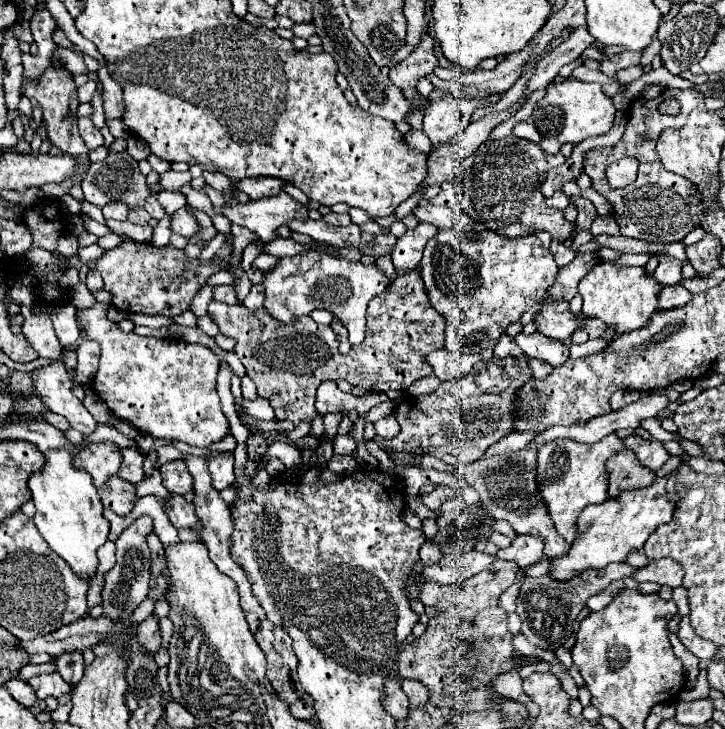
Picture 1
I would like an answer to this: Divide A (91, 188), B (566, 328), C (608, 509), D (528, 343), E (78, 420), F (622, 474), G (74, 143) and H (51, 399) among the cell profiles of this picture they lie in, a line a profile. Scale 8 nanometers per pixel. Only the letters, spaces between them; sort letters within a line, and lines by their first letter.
A
B
C
D
E H
F
G

